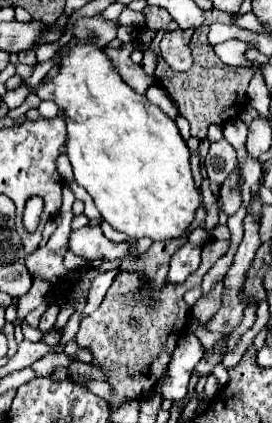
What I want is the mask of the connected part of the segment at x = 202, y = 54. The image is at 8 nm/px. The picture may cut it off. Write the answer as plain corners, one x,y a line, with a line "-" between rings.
203,24
195,30
191,38
191,52
193,52
191,70
187,72
171,70
161,58
161,54
159,54
159,64
157,64
159,84
179,104
183,118
187,118
187,122
191,124
191,136
197,140
205,140
207,128
211,124
225,124
227,120
237,118
241,114
241,106
247,102
247,86
255,74
251,68
231,68
223,64
213,52
213,46
207,40
207,32
209,28

